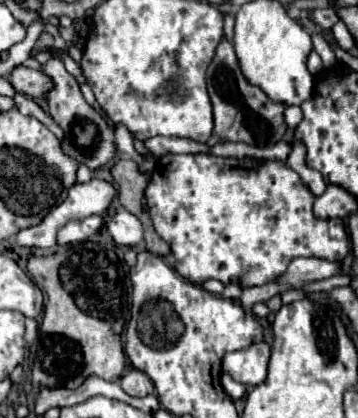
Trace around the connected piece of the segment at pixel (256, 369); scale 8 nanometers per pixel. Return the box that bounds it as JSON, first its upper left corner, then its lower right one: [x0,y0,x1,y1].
[222,342,270,386]

